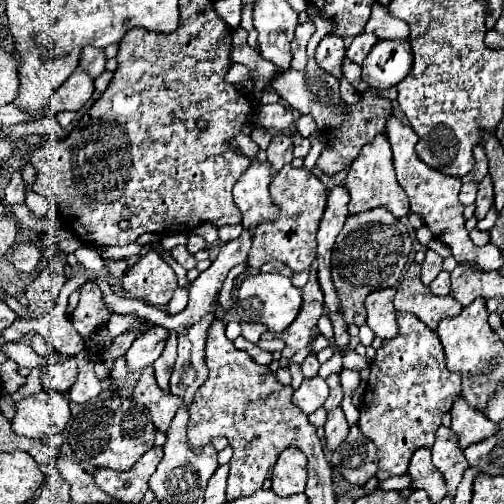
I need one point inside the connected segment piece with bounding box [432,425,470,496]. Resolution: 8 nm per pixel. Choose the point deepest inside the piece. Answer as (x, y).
(448, 457)

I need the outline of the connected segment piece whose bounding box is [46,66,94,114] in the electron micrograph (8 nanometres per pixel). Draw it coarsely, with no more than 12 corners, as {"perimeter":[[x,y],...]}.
{"perimeter":[[76,68],[52,94],[46,114],[80,110],[94,80]]}

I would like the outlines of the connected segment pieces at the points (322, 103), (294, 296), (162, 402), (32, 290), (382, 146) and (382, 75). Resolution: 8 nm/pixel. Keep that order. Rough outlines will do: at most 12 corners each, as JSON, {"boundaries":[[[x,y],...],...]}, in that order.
{"boundaries":[[[312,62],[278,72],[270,90],[320,130],[348,118],[340,82]],[[250,274],[238,290],[240,320],[282,332],[302,290],[282,274]],[[146,368],[132,400],[144,404],[154,426],[166,432],[180,400],[158,388]],[[54,256],[26,288],[32,318],[56,306],[64,262]],[[386,136],[360,150],[344,188],[350,214],[410,212]],[[378,40],[362,64],[376,90],[412,68],[410,42]]]}

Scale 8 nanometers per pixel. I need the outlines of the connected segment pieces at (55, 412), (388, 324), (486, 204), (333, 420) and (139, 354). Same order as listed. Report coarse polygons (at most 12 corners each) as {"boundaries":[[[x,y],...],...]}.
{"boundaries":[[[38,392],[16,404],[12,430],[46,440],[60,434],[70,402]],[[394,288],[366,298],[366,324],[382,340],[398,334]],[[490,176],[478,184],[476,220],[482,220],[494,204]],[[342,408],[328,412],[326,448],[336,450],[348,436]],[[152,326],[126,352],[130,372],[154,364],[170,332]]]}

